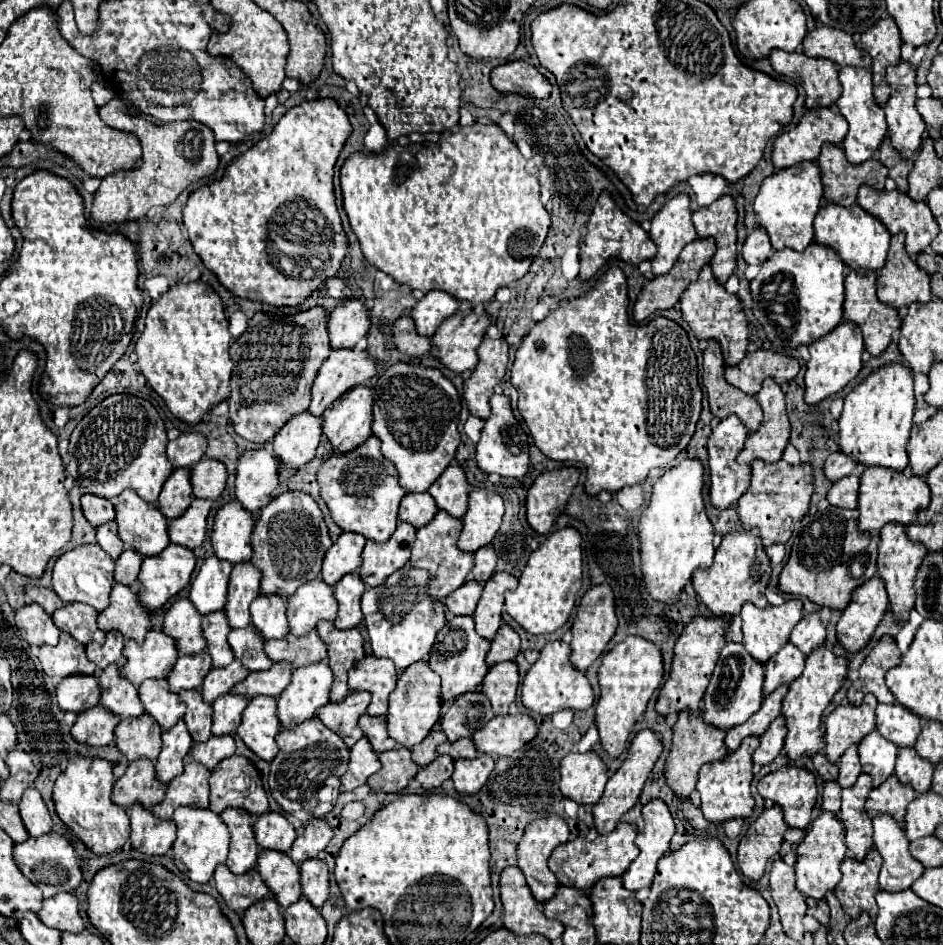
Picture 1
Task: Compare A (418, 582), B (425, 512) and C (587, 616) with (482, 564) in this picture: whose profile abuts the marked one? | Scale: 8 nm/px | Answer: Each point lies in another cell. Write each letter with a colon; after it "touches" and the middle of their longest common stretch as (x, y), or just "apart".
A: apart
B: apart
C: apart

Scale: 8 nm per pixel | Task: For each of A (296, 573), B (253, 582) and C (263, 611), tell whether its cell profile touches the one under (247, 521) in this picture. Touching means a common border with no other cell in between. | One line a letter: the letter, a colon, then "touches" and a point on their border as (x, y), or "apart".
A: touches (251, 542)
B: touches (241, 561)
C: apart

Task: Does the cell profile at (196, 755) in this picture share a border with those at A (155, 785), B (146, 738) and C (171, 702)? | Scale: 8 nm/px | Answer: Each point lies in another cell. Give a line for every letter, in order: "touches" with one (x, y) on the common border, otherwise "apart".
A: apart
B: apart
C: apart

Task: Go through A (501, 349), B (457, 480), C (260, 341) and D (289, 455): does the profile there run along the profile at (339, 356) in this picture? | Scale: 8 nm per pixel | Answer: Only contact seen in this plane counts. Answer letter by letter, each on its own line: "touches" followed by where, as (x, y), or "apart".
A: apart
B: apart
C: touches (314, 378)
D: touches (313, 414)

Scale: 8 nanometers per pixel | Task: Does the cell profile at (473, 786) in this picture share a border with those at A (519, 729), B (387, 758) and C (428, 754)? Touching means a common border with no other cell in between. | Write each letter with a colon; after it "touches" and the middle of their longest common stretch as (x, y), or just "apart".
A: touches (487, 752)
B: apart
C: apart

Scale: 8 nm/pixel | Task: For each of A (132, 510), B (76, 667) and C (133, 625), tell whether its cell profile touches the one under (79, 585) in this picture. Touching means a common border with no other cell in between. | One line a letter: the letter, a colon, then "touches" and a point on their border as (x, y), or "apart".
A: apart
B: apart
C: touches (108, 598)

